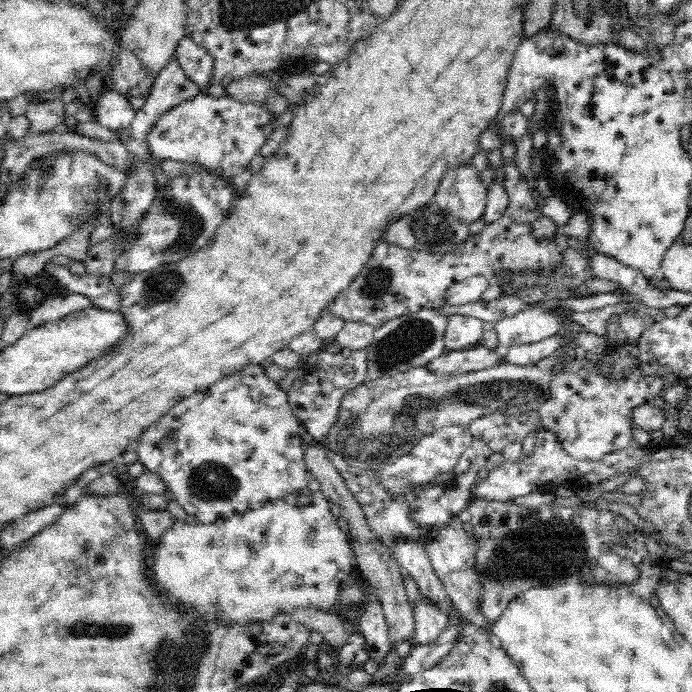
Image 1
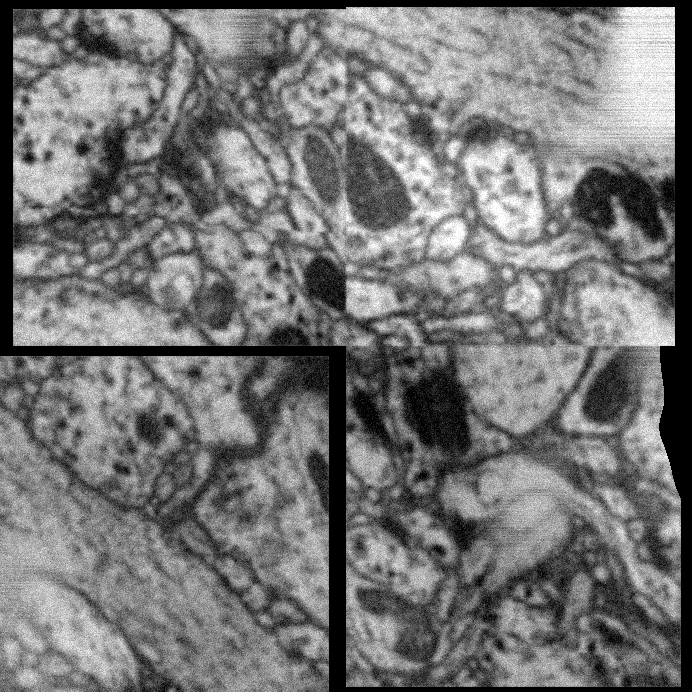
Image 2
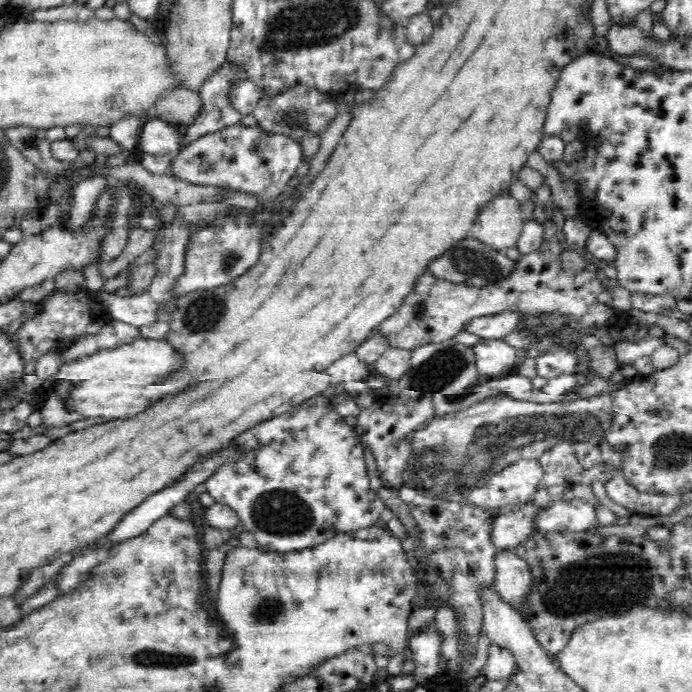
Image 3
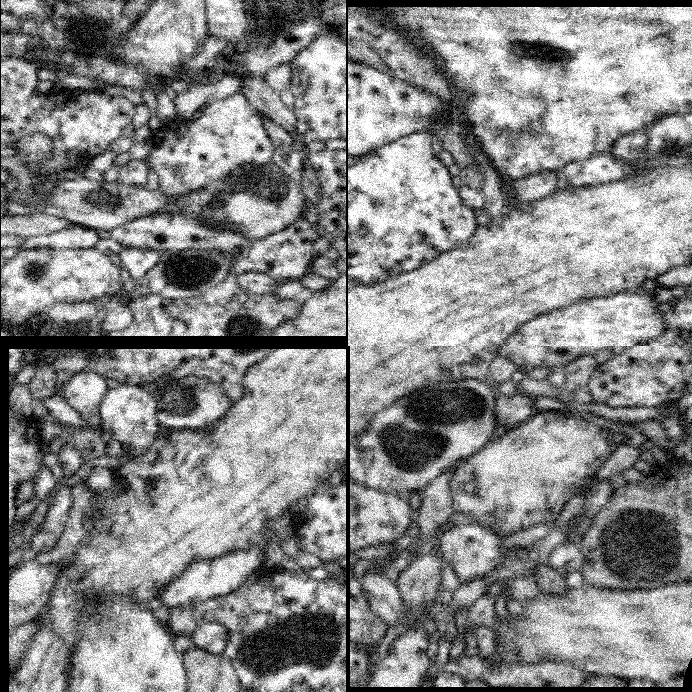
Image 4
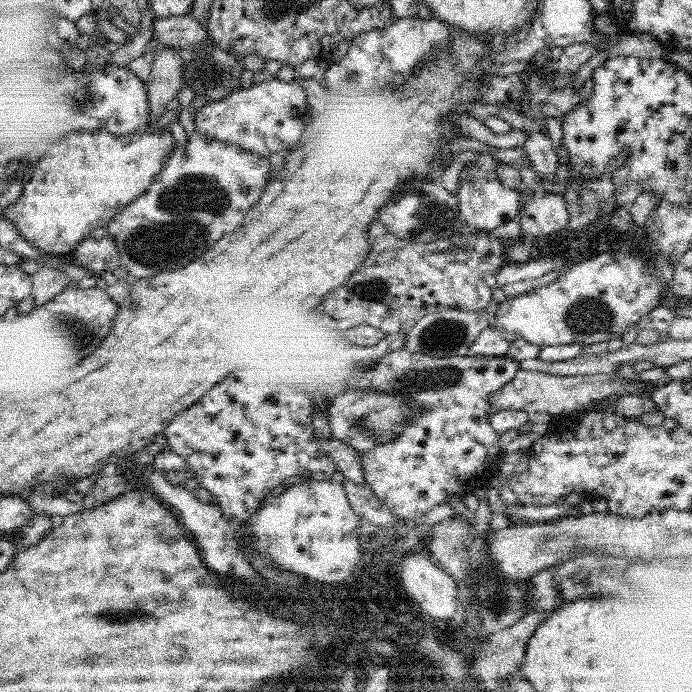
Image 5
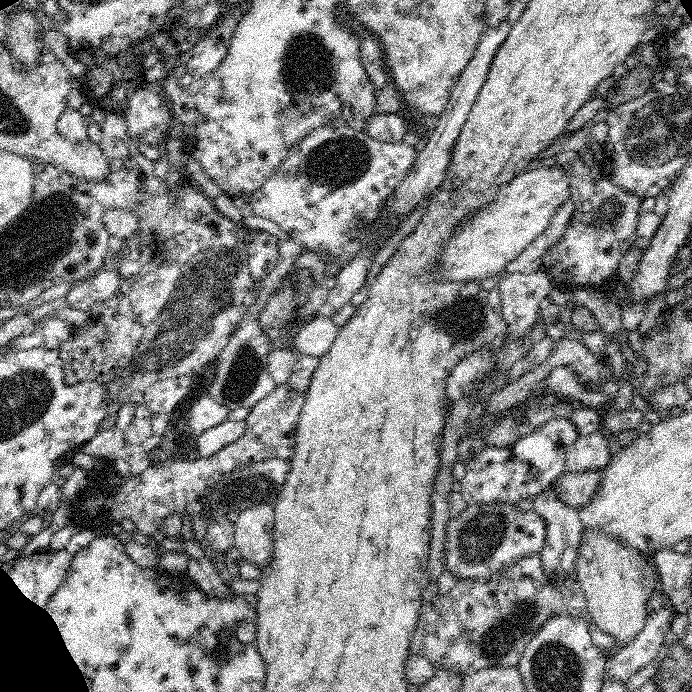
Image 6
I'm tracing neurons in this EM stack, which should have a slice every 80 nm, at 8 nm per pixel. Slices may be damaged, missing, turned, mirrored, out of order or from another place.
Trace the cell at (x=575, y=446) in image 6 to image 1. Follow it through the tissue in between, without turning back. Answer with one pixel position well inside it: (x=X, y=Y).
(x=114, y=112)

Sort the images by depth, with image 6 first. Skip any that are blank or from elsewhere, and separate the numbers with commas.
6, 3, 1, 2, 4, 5

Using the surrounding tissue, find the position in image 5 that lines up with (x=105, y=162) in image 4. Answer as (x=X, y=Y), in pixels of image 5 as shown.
(x=535, y=432)

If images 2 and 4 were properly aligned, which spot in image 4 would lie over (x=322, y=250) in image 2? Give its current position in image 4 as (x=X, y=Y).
(x=162, y=263)

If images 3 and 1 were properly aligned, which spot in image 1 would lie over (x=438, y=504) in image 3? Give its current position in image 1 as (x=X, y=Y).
(x=369, y=472)

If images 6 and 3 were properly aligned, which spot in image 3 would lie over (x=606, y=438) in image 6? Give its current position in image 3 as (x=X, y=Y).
(x=143, y=141)

